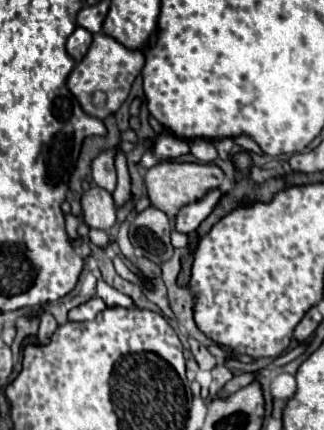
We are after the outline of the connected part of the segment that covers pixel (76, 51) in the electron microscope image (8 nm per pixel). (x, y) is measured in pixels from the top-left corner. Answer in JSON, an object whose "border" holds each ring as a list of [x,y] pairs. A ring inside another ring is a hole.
{"border":[[[77,27],[73,31],[73,35],[67,39],[67,53],[73,57],[75,63],[79,63],[85,57],[85,53],[91,45],[91,39],[93,39],[93,35],[87,33],[87,29],[83,29],[83,27]]]}

